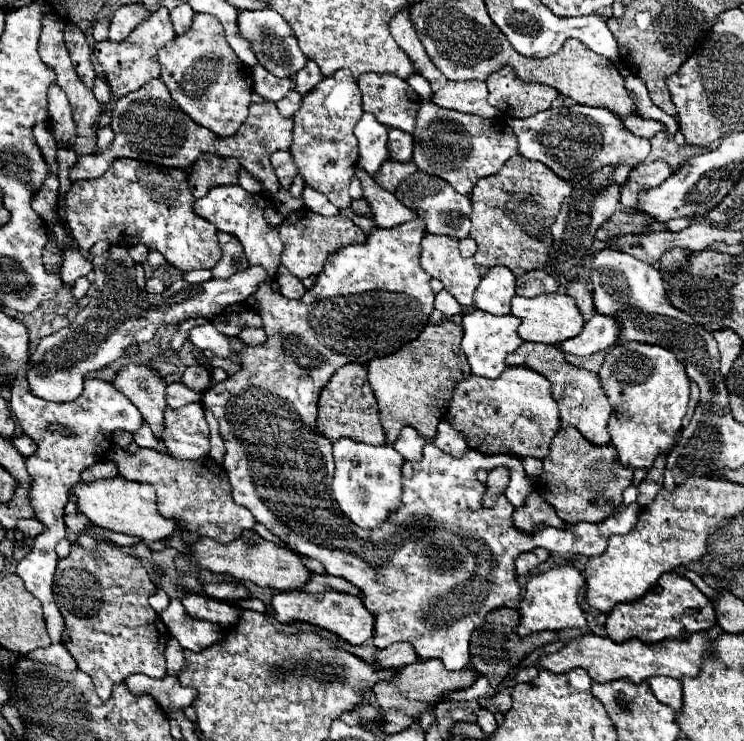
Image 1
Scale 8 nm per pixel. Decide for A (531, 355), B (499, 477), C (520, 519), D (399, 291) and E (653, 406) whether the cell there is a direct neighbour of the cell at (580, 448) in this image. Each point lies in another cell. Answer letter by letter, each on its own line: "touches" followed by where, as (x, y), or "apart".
A: touches (584, 435)
B: apart
C: touches (551, 507)
D: touches (595, 522)
E: touches (618, 457)

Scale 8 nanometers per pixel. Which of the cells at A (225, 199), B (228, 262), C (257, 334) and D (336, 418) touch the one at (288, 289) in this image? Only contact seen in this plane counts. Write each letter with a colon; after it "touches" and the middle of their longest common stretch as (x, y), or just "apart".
A: touches (276, 270)
B: apart
C: apart
D: apart

